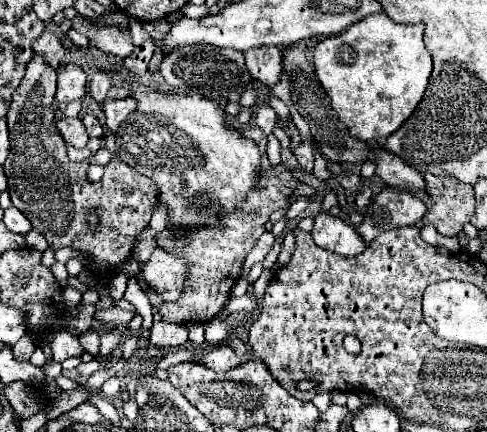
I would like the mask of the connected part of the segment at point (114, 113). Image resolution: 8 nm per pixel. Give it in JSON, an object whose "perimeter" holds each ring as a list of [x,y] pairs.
{"perimeter":[[[121,98],[121,100],[109,100],[103,104],[103,112],[107,116],[107,128],[117,130],[119,124],[125,120],[129,112],[137,108],[137,100],[133,98]]]}

